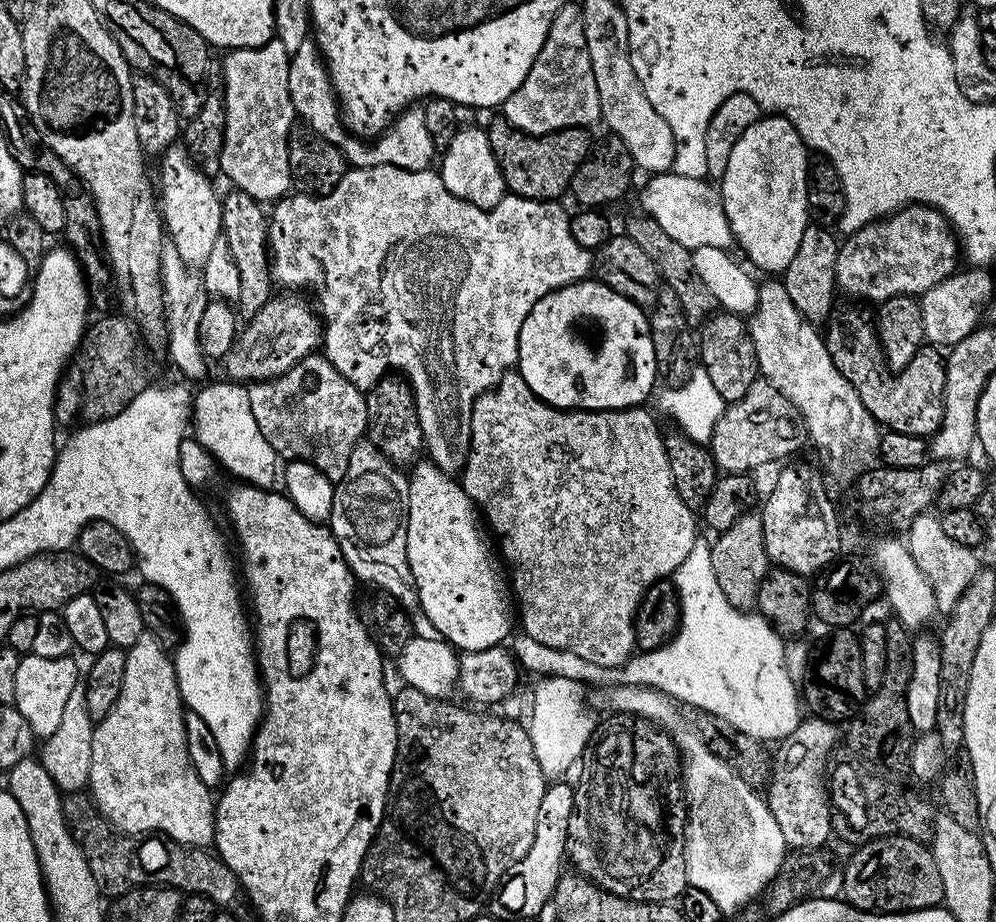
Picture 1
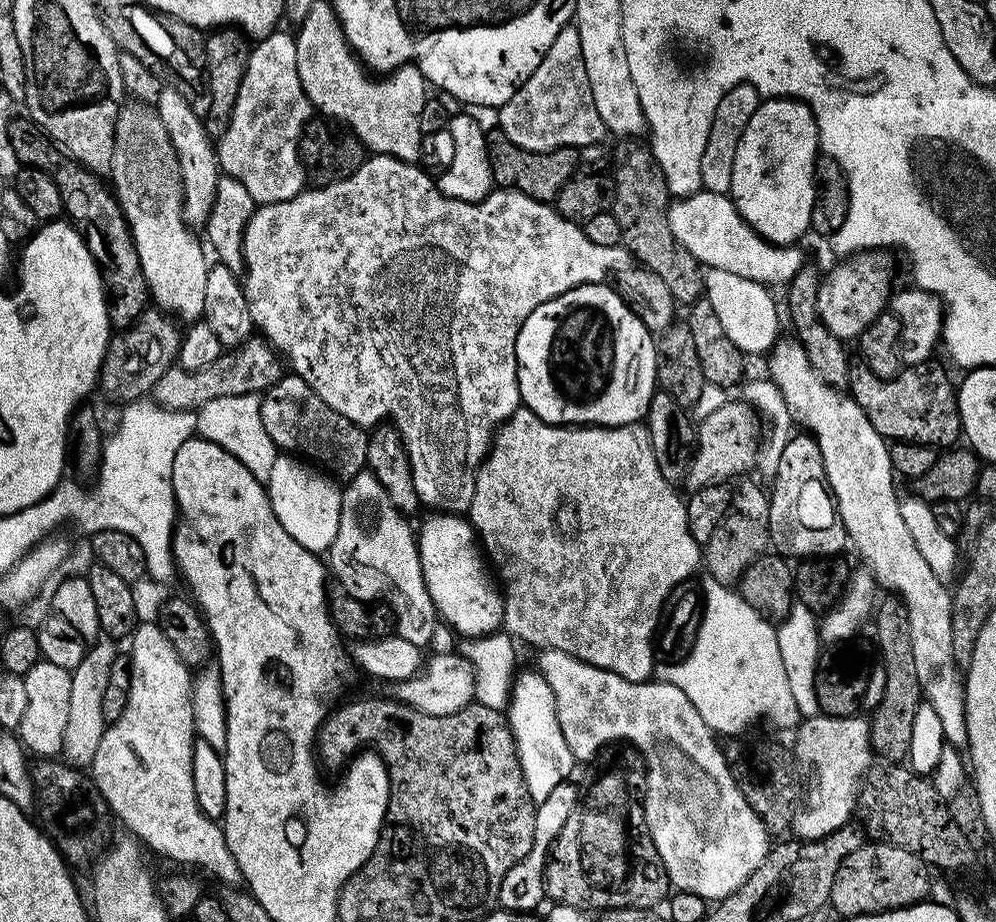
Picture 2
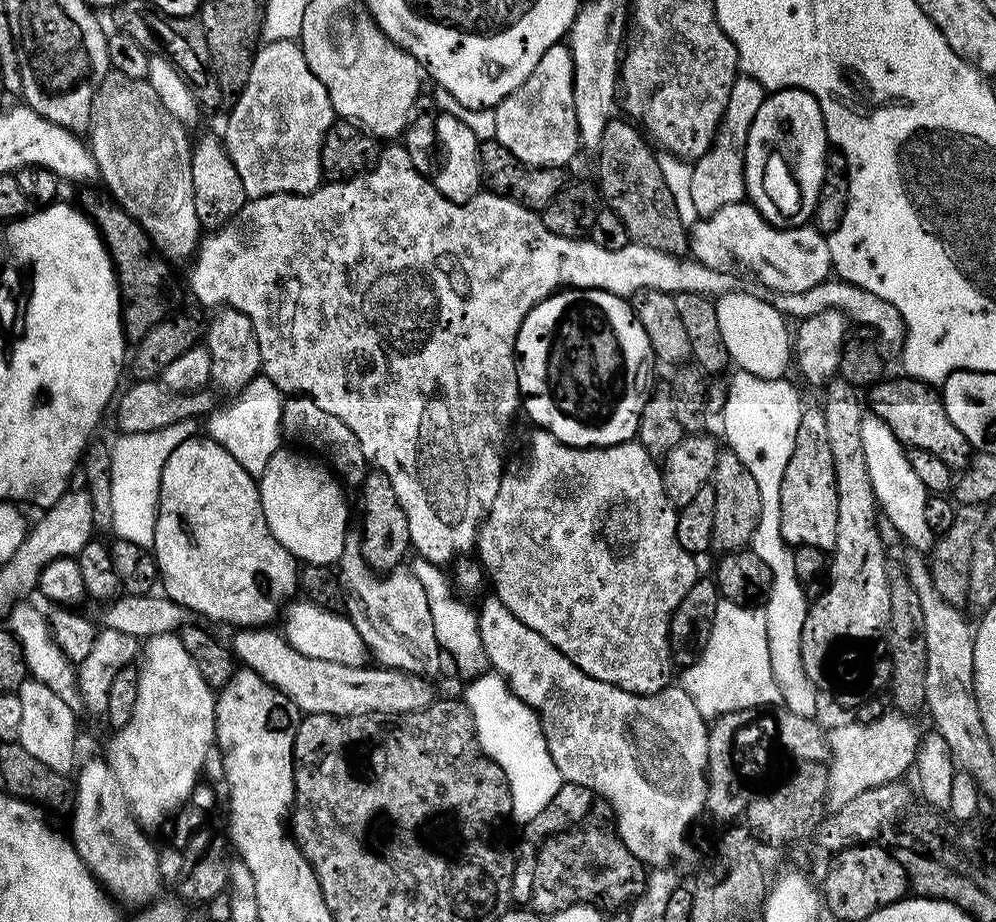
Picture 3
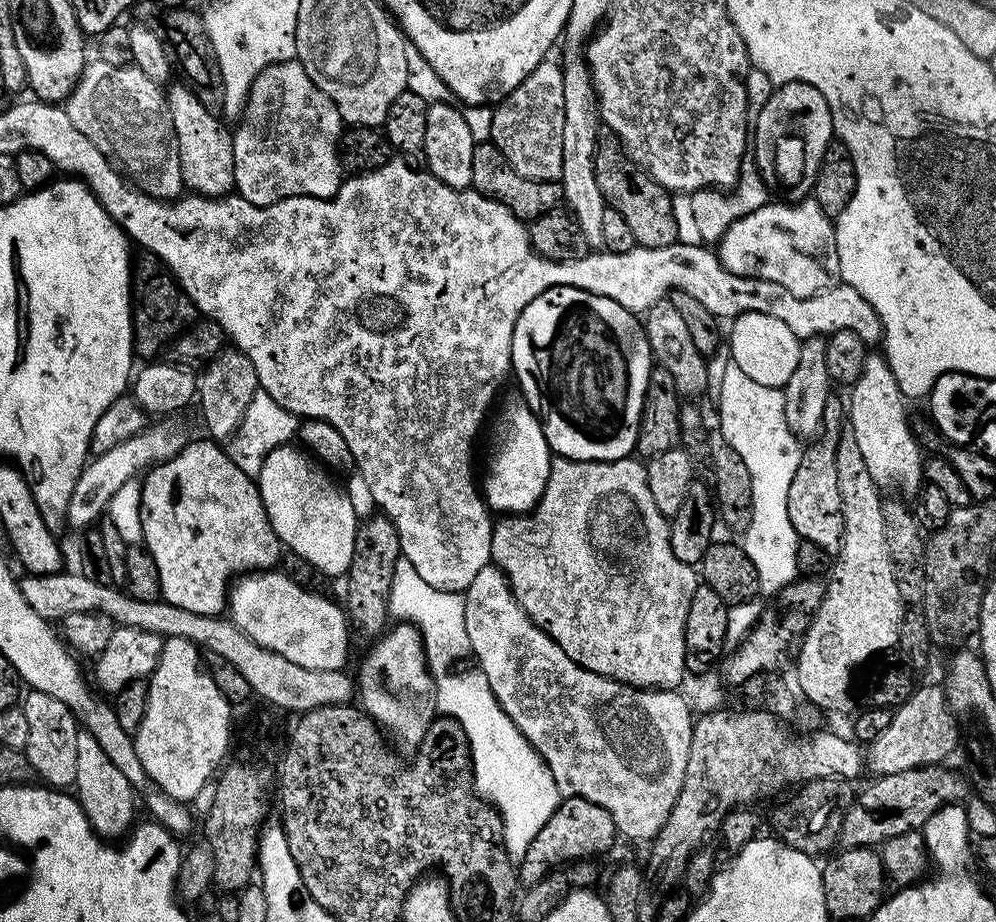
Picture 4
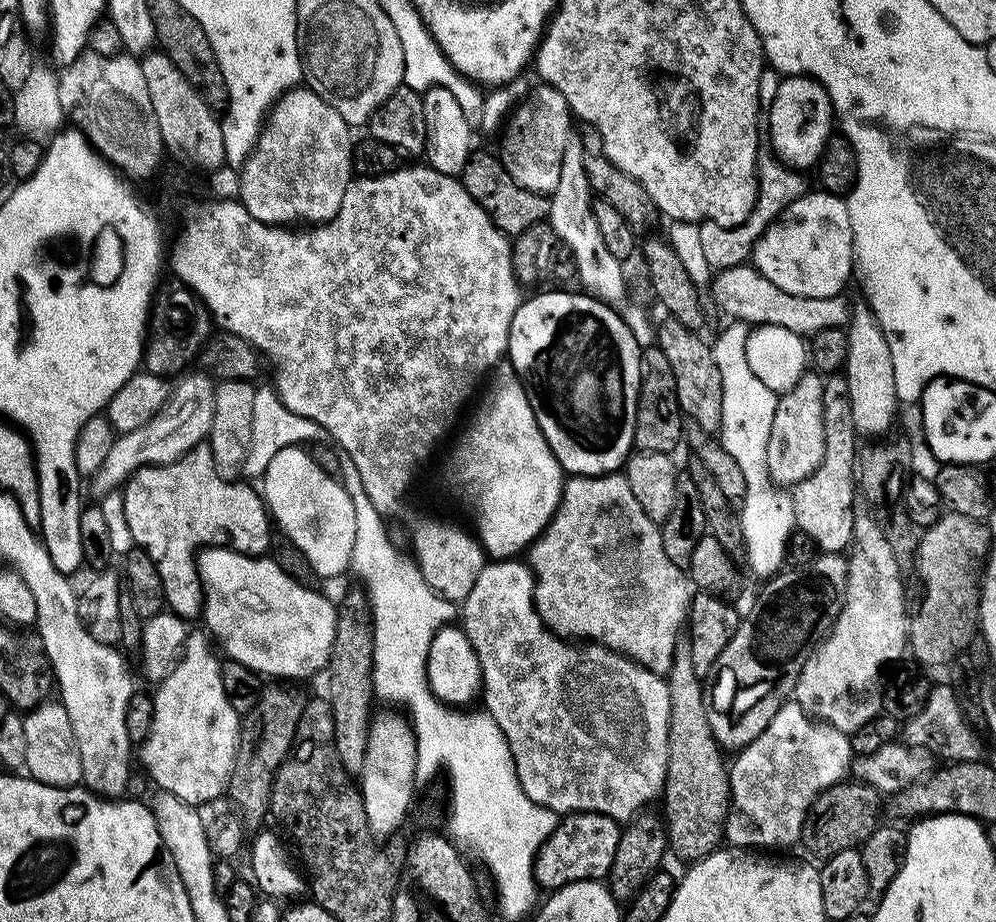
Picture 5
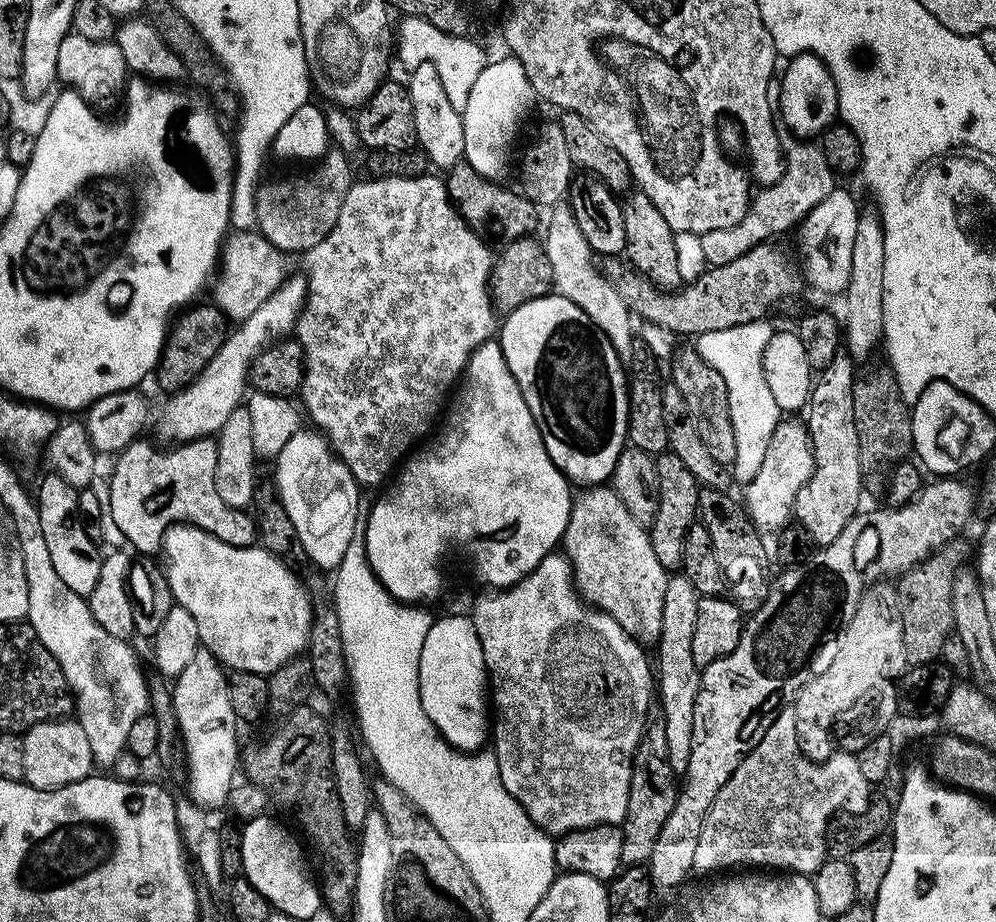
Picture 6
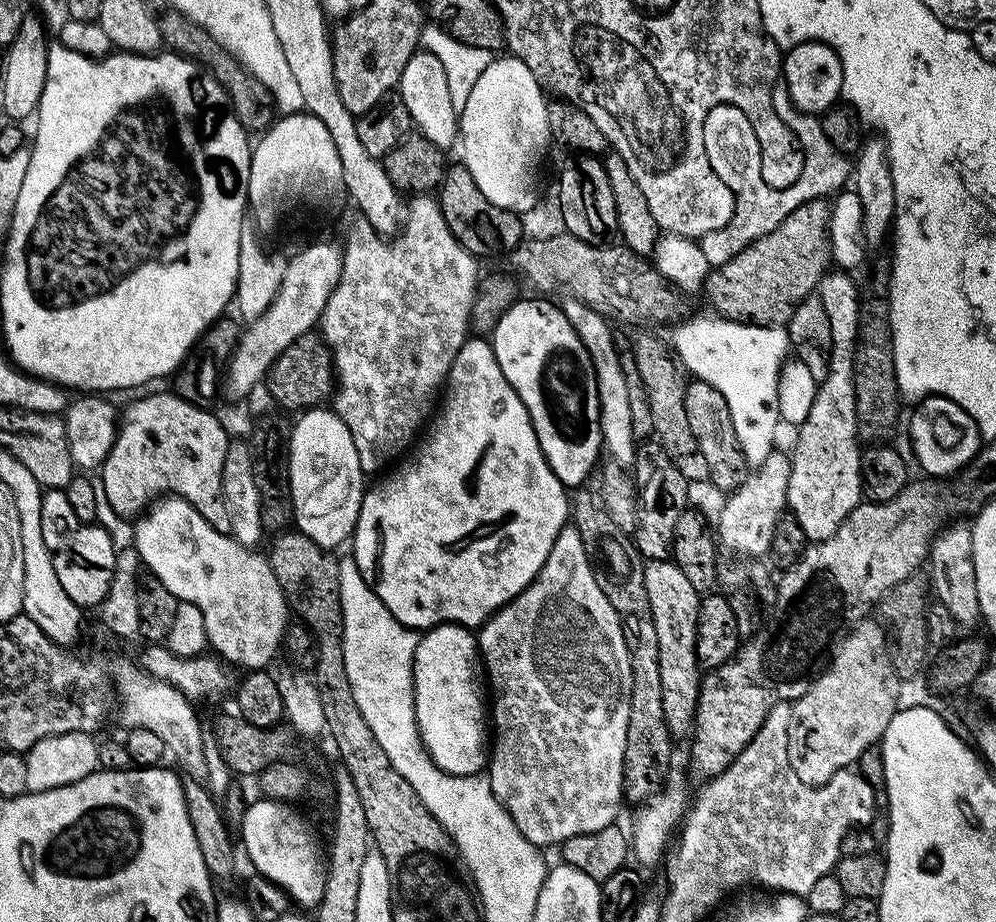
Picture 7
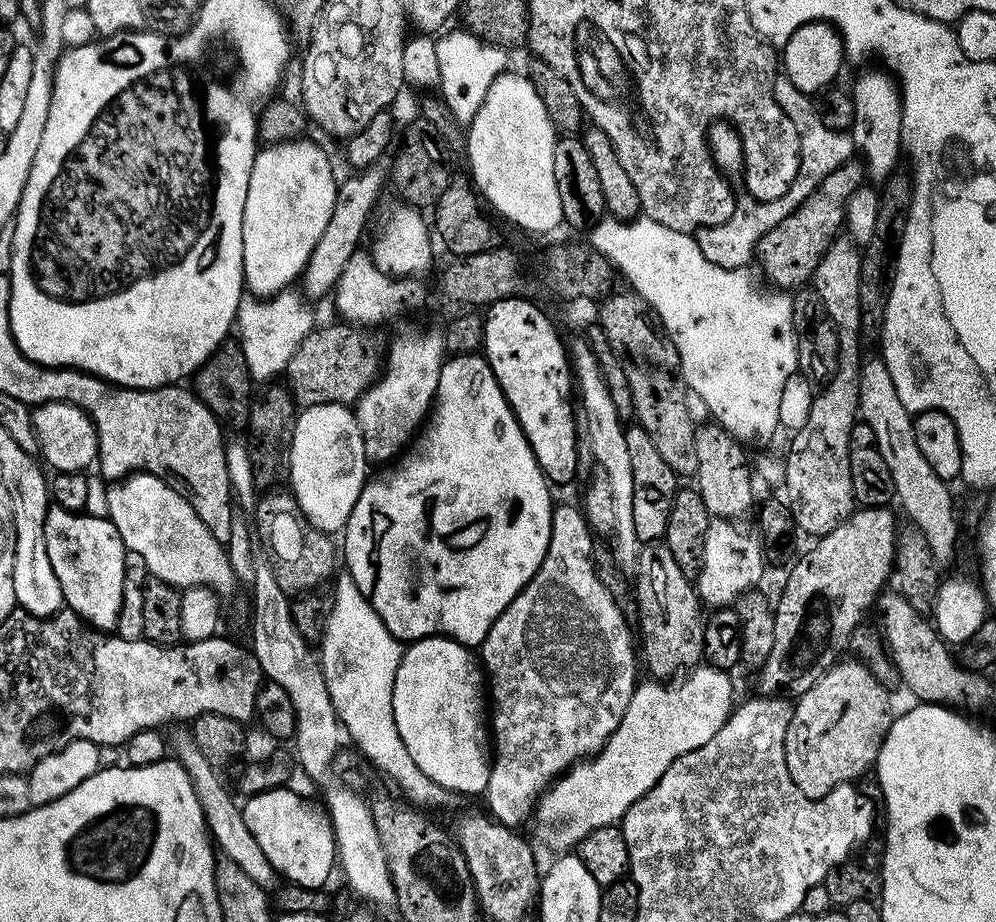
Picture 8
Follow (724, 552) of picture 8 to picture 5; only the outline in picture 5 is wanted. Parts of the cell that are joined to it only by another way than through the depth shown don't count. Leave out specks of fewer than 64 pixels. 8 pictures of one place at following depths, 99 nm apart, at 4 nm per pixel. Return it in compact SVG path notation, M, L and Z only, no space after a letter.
M806 370L793 388L776 401L774 426L770 426L767 443L767 472L773 485L790 488L804 480L818 468L826 450L826 434L822 418L822 390L824 376L815 370Z

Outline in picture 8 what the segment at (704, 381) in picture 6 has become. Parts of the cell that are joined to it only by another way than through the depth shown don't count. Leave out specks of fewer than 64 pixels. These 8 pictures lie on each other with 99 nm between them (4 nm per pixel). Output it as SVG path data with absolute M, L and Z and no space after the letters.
M705 422L701 423L696 430L696 437L694 438L694 447L698 449L698 470L696 471L694 477L695 487L698 489L700 497L702 498L702 502L706 502L706 510L708 511L709 517L720 517L727 521L739 521L739 516L744 516L748 511L751 513L753 511L752 508L752 472L754 476L754 468L751 468L748 465L748 456L744 453L745 445L741 443L741 441L737 440L735 436L727 431L722 425L717 424L715 422Z

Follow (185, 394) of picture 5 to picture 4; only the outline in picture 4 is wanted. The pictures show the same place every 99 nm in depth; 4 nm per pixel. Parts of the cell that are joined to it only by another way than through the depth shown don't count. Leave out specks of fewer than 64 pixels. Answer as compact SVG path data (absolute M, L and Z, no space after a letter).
M160 418L137 436L131 436L126 442L118 442L118 446L93 455L85 464L82 474L78 474L78 482L74 482L74 494L70 494L67 527L87 529L103 512L105 515L114 494L122 490L127 480L137 477L140 470L142 472L178 455L189 442L188 428L180 418Z

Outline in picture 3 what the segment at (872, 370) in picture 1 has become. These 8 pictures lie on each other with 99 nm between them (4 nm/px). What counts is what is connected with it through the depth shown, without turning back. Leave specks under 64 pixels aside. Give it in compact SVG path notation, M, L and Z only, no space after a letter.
M903 378L904 380L881 379L871 385L872 392L866 396L866 404L869 409L894 434L905 447L930 450L944 465L953 472L961 472L968 468L968 464L974 454L972 444L969 442L962 430L950 422L946 414L944 397L931 384L925 384L923 380Z

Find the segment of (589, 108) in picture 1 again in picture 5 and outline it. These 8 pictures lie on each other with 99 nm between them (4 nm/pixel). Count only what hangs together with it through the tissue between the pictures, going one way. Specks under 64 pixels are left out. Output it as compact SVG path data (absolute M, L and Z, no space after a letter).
M543 82L537 85L529 92L527 89L523 99L511 109L502 128L504 141L500 144L498 155L518 186L531 192L551 194L562 174L562 154L566 154L566 142L574 130L574 117L566 98L562 98L554 86Z

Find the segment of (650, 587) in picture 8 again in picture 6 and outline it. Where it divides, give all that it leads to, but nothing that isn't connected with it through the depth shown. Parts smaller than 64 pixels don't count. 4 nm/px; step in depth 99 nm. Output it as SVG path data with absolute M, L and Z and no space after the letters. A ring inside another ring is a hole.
M674 574L667 582L663 596L662 630L656 643L656 694L660 717L666 733L668 762L676 774L687 771L690 758L690 742L693 740L694 706L701 686L700 674L693 658L695 619L698 614L699 592L683 574ZM677 575L677 576L676 576Z

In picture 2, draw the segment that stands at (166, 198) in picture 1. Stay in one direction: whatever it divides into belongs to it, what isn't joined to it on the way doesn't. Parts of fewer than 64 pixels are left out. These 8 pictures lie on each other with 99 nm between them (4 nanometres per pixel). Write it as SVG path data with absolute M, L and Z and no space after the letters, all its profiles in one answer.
M161 87L160 97L154 107L166 126L166 134L170 134L170 142L180 163L180 181L184 187L184 220L190 226L203 226L208 223L210 206L214 206L214 190L222 175L213 137L206 134L203 119L194 114L194 110L188 105L186 98L178 94L178 90Z

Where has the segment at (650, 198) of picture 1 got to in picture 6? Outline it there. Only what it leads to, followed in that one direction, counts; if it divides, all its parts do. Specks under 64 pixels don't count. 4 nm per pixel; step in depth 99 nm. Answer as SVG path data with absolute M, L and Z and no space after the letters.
M837 186L833 192L819 202L799 222L800 256L798 263L802 276L820 292L843 293L850 282L850 257L854 254L854 230L858 226L861 205L843 186Z

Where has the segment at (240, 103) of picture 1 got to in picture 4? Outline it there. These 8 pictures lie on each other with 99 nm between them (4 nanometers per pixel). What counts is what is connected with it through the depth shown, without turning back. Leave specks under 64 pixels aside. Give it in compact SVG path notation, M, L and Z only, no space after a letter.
M293 58L271 64L258 74L258 78L254 78L240 122L232 132L235 195L246 198L246 202L259 208L291 196L313 196L323 200L335 196L342 183L338 151L342 121L334 102L313 82L310 74L306 74L299 60Z

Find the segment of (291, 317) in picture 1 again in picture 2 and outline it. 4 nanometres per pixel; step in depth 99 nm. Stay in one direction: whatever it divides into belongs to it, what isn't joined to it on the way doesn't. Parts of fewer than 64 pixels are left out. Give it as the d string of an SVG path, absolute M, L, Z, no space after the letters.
M251 336L239 346L215 359L202 370L188 372L173 366L153 388L153 399L165 408L195 411L207 401L222 396L262 394L284 375L284 364L276 350L260 336Z

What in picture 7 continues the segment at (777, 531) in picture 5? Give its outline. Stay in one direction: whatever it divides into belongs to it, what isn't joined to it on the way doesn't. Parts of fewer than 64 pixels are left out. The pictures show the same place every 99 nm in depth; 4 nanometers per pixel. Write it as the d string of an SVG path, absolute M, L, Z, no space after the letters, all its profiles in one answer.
M707 315L696 316L693 320L678 325L672 336L671 347L679 363L689 373L692 371L691 375L695 379L706 382L724 399L730 410L730 418L734 418L734 434L738 434L738 446L742 446L742 454L749 469L755 470L777 447L776 427L781 427L782 424L778 410L778 378L780 371L784 369L784 361L790 356L788 329L784 326L763 328L757 324L739 324L726 320L723 316Z

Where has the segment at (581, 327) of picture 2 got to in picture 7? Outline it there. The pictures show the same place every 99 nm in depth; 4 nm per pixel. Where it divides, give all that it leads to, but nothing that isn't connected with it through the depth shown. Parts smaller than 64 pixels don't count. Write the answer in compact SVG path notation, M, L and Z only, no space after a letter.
M524 298L517 299L516 303L509 306L509 308L506 310L506 314L502 314L502 318L497 322L495 330L490 334L490 343L492 346L492 349L494 350L494 358L498 358L498 366L502 366L502 374L506 374L506 382L510 382L510 386L514 386L514 390L518 394L518 398L522 398L522 402L526 406L526 410L530 414L530 422L534 426L534 434L538 438L538 442L542 446L542 454L546 458L546 462L550 466L550 470L554 470L554 474L559 478L560 481L564 483L565 489L568 490L575 490L580 483L584 479L587 478L587 476L590 474L590 472L597 467L598 462L596 462L596 459L599 458L600 452L602 456L602 449L604 448L604 439L602 438L602 426L600 425L600 403L598 402L598 382L596 381L596 375L594 374L594 370L592 369L592 363L590 362L590 358L588 357L588 352L584 349L584 343L580 341L578 338L578 334L574 330L572 326L570 326L570 322L566 318L566 314L564 313L563 307L557 306L556 308L552 304L547 304L547 299L544 298L532 298L536 300L524 300Z

